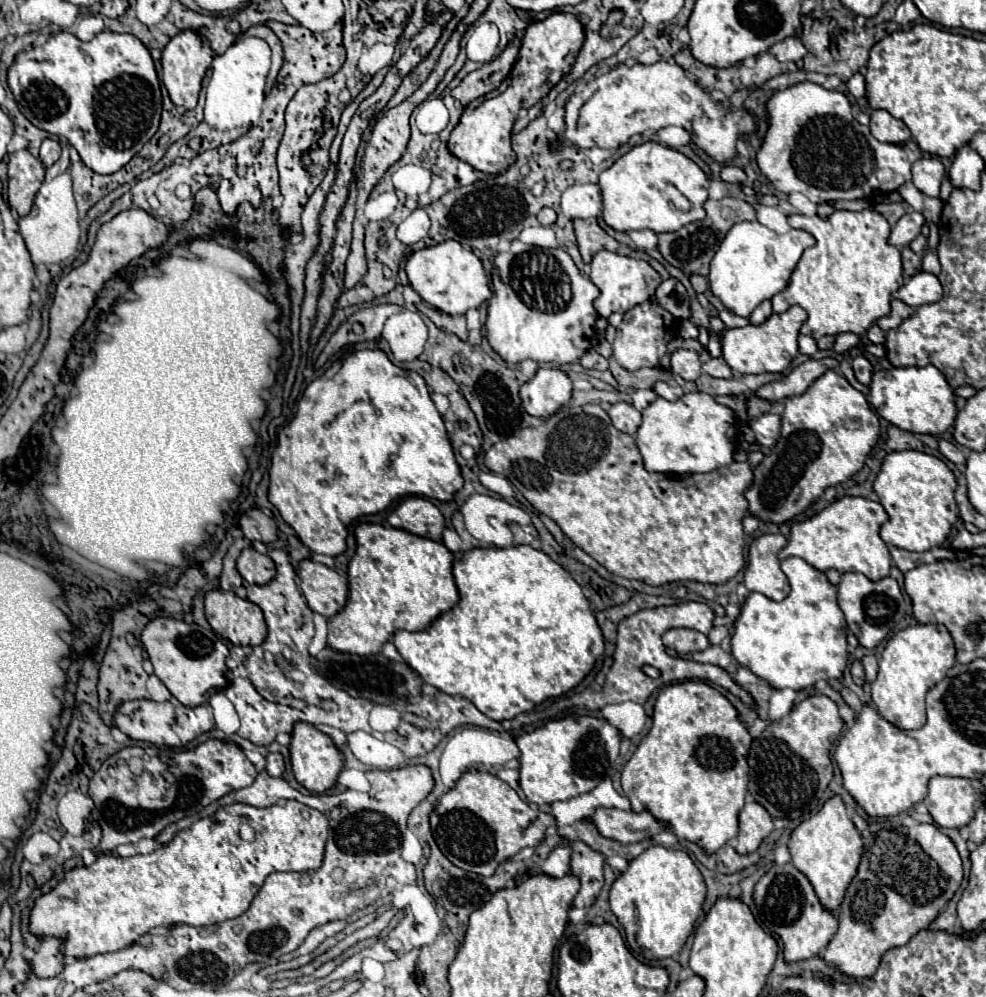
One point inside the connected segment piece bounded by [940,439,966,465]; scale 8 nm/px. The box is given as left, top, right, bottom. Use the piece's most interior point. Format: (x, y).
(951, 452)

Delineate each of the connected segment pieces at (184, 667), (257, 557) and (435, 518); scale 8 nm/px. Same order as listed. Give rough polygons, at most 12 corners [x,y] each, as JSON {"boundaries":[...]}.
{"boundaries":[[[156,617],[140,641],[182,705],[226,687],[214,631]],[[254,547],[240,553],[236,567],[250,585],[276,575],[274,561]],[[426,497],[404,499],[388,523],[434,541],[444,517]]]}

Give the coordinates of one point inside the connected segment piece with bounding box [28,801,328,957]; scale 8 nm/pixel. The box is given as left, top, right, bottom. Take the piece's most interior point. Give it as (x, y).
(207, 874)

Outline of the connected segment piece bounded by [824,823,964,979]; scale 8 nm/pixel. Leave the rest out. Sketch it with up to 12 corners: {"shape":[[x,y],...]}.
{"shape":[[936,825],[864,841],[824,959],[860,979],[962,883]]}

